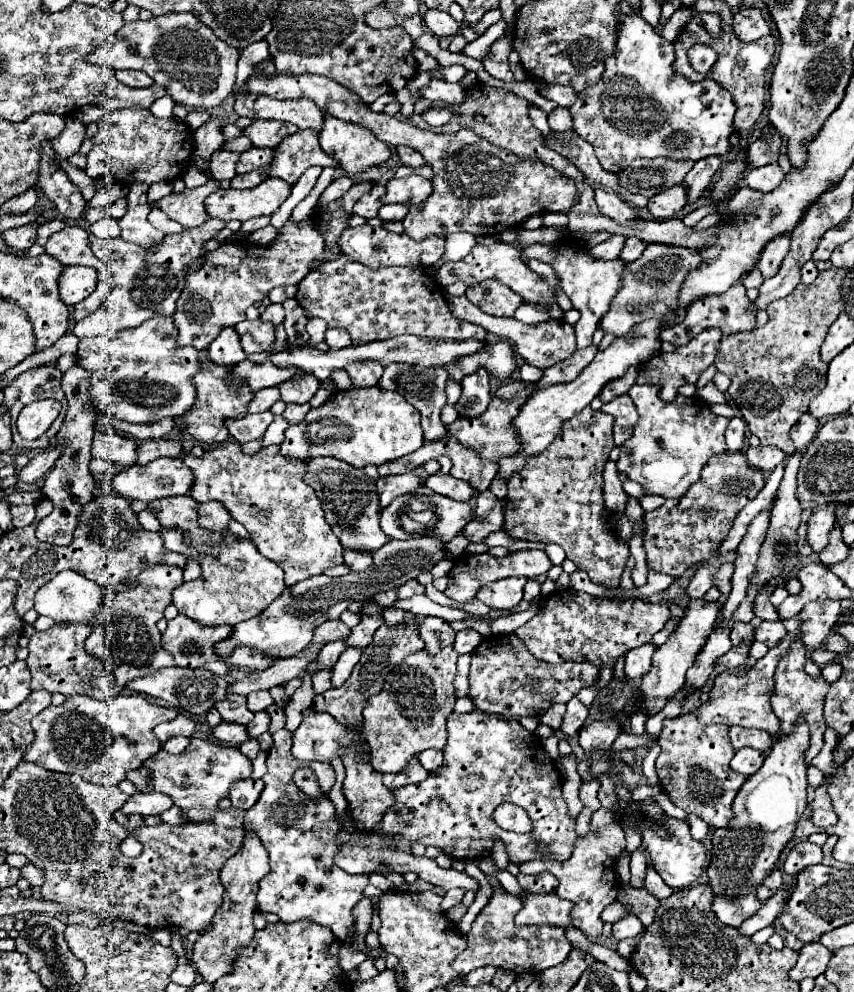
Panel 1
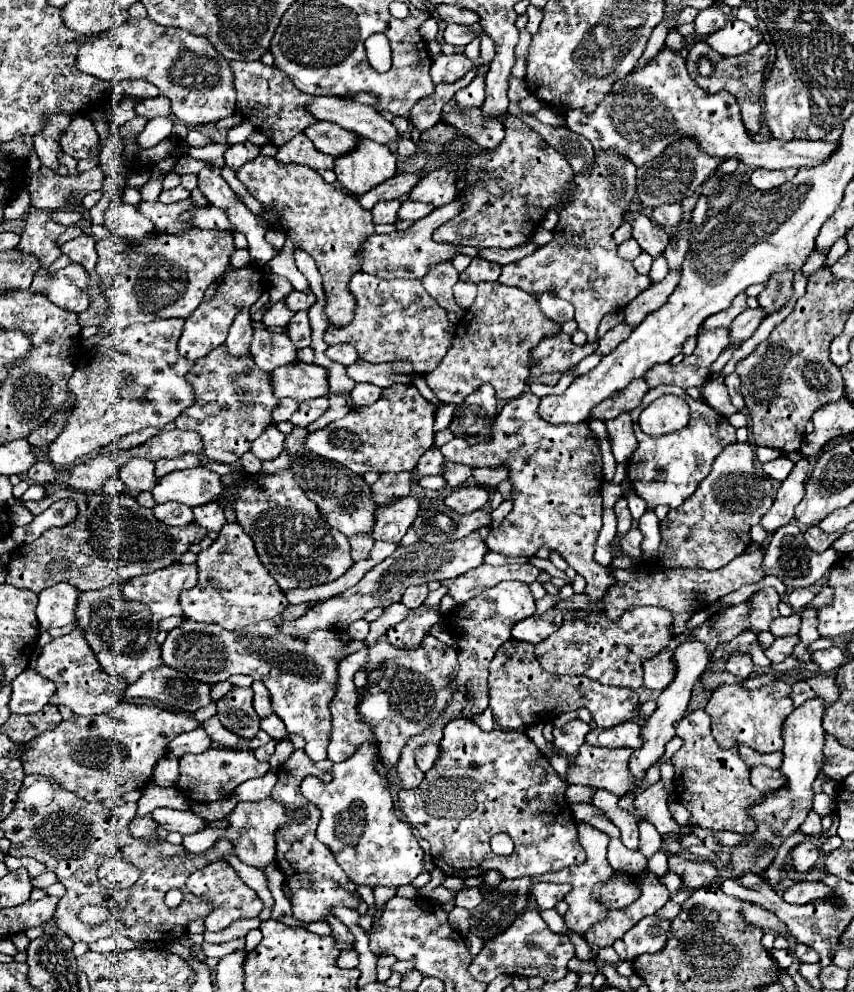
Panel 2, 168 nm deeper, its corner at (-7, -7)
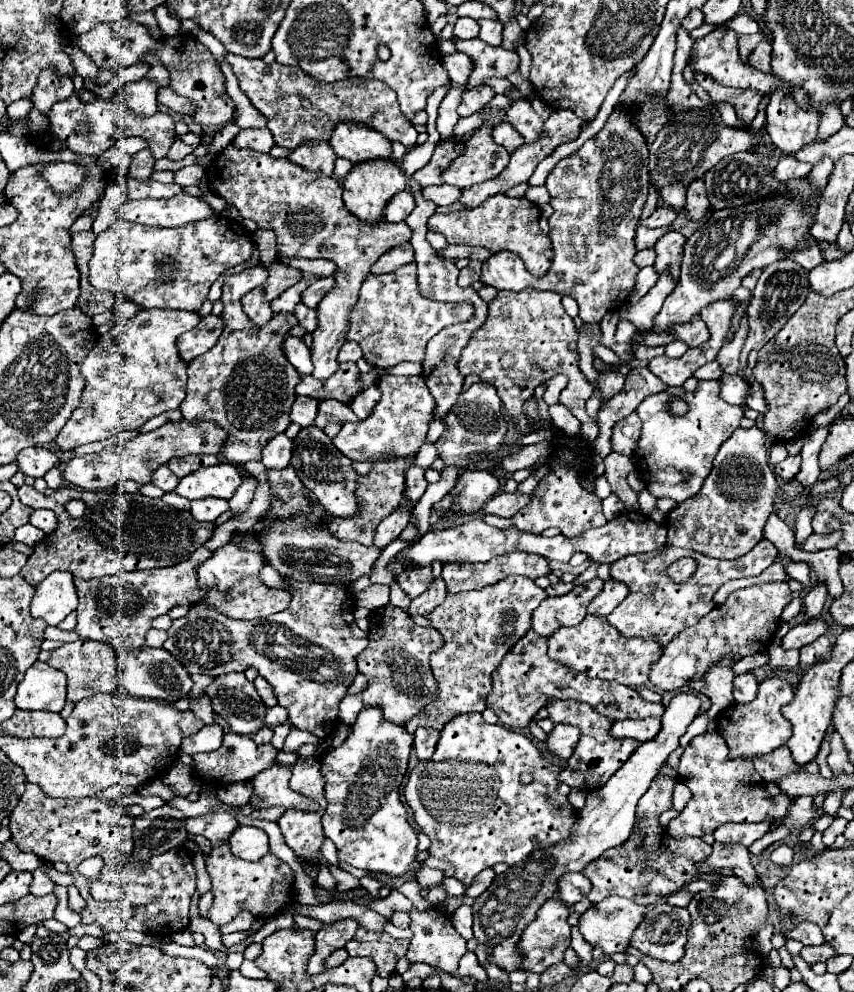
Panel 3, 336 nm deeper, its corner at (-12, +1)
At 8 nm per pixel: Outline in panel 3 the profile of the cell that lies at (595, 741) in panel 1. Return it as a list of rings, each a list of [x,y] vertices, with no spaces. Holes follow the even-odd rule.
[[[649,718],[649,720],[619,720],[613,722],[609,734],[613,738],[635,738],[639,742],[647,742],[657,736],[661,728],[659,718]]]

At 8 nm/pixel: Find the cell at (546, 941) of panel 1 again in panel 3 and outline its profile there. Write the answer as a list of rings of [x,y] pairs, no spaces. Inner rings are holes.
[[[551,898],[541,906],[541,910],[537,912],[537,918],[523,930],[517,944],[517,950],[521,952],[521,958],[523,958],[521,970],[541,974],[545,968],[563,962],[563,954],[571,942],[571,926],[567,924],[567,916],[569,916],[569,908],[557,898]]]

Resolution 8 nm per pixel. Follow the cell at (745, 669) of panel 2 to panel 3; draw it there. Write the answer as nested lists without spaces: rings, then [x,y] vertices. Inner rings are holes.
[[[743,672],[743,674],[735,676],[733,684],[735,684],[735,688],[733,688],[735,702],[745,704],[745,702],[749,702],[749,700],[753,700],[753,698],[755,698],[759,682],[757,682],[757,678],[755,678],[755,674],[753,674],[753,672]]]

